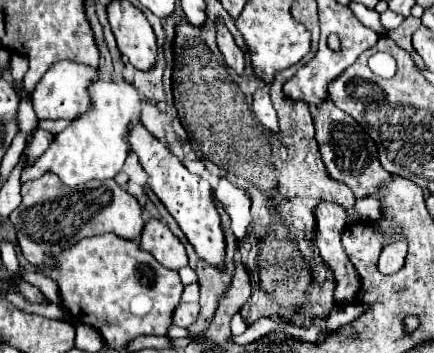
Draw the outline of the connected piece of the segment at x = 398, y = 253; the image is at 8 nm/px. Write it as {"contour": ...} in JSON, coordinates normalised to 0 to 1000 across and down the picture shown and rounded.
{"contour":[[[908,686],[880,708],[871,765],[880,776],[912,776],[917,765],[931,759],[931,742],[935,742],[935,686]]]}

